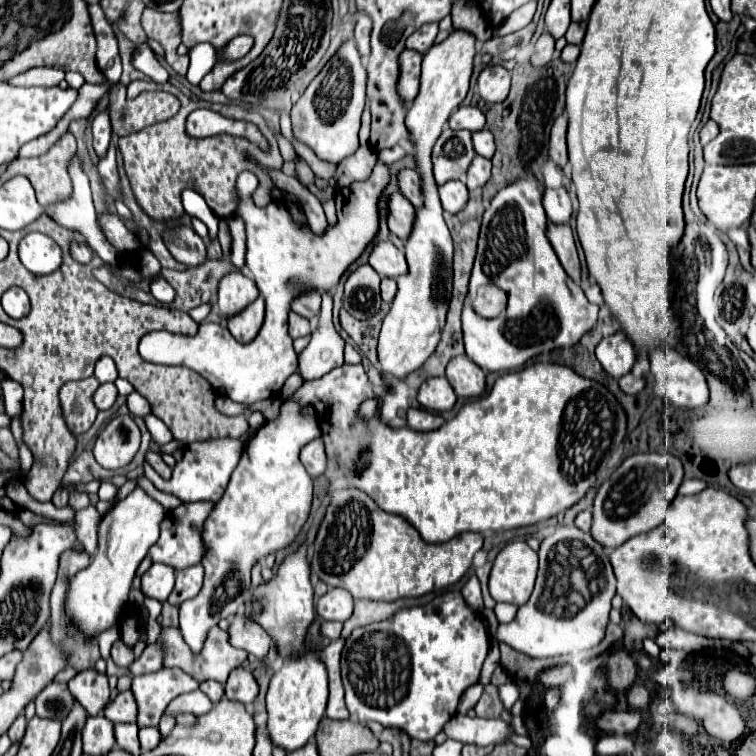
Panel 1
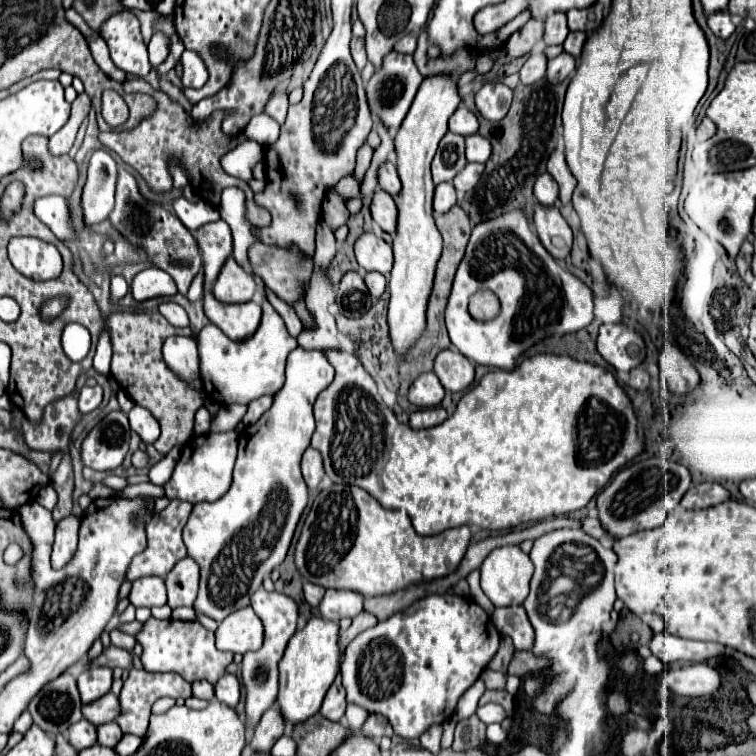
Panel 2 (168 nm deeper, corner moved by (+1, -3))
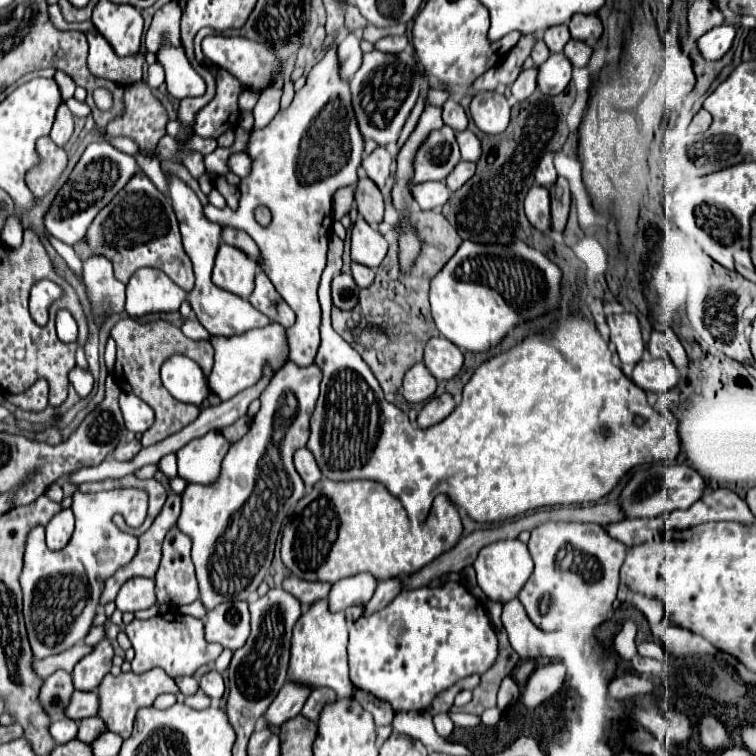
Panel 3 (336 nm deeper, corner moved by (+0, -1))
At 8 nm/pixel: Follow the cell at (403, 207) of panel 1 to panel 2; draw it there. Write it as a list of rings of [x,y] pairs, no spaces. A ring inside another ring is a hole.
[[[376,189],[374,191],[374,197],[372,197],[372,203],[370,203],[370,213],[372,213],[372,219],[382,227],[382,231],[386,233],[394,233],[396,231],[396,203],[390,195],[386,195],[386,191],[382,189]]]

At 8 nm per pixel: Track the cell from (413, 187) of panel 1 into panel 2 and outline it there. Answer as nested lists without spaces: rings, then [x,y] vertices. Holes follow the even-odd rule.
[[[386,161],[380,165],[378,169],[378,185],[390,193],[392,197],[396,197],[400,193],[400,179],[398,179],[398,173],[396,173],[396,165]]]

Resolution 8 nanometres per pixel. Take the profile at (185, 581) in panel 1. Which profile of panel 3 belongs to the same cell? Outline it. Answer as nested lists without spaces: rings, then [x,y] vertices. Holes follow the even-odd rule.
[[[171,529],[171,533],[167,533],[163,541],[163,557],[159,571],[155,575],[155,585],[157,585],[157,603],[169,603],[173,607],[181,607],[199,599],[199,587],[191,561],[191,539],[179,533],[179,529]]]

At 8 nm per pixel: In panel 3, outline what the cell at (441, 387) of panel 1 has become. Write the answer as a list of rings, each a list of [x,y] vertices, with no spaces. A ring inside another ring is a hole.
[[[419,363],[413,365],[403,379],[403,397],[409,403],[423,403],[433,397],[437,391],[437,379],[429,373],[429,369]]]

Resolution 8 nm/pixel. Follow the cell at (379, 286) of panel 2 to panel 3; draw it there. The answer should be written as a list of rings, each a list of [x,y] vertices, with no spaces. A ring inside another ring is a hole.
[[[359,263],[351,265],[351,275],[353,275],[353,279],[355,279],[355,283],[359,287],[367,287],[367,285],[371,285],[375,281],[375,271],[365,267],[365,265],[359,265]]]

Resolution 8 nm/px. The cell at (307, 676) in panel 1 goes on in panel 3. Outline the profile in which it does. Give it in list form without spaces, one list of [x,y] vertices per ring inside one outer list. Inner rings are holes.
[[[327,599],[315,601],[311,609],[301,615],[293,629],[291,639],[291,659],[287,677],[291,683],[307,687],[329,687],[339,698],[351,698],[355,687],[349,681],[349,663],[347,663],[347,623],[345,613],[329,613]]]

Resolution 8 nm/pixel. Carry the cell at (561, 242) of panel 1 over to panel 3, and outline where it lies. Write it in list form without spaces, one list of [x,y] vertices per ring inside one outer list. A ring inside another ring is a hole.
[[[533,185],[531,193],[525,197],[525,215],[529,223],[541,231],[549,233],[551,231],[551,205],[549,205],[549,189],[541,185]]]

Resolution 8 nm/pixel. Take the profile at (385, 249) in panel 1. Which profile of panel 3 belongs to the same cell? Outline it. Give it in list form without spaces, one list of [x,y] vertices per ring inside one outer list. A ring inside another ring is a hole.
[[[357,217],[351,231],[351,259],[355,263],[377,269],[385,255],[387,255],[385,237],[373,227],[369,227],[369,223],[363,217]]]

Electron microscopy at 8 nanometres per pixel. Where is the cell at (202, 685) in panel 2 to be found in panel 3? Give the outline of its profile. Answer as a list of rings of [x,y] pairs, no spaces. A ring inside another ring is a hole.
[[[177,677],[175,681],[177,681],[177,685],[185,697],[195,695],[199,691],[199,681],[195,677]]]

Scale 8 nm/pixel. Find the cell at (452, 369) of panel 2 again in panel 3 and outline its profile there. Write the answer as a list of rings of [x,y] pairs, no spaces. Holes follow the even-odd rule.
[[[433,337],[425,347],[425,365],[439,381],[453,379],[463,369],[463,353],[445,337]]]

